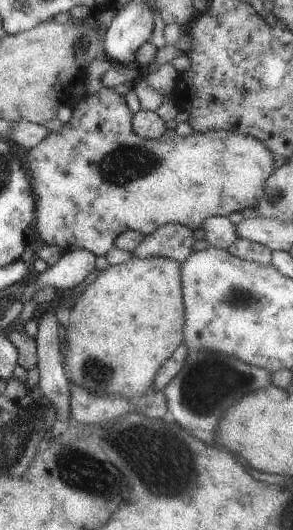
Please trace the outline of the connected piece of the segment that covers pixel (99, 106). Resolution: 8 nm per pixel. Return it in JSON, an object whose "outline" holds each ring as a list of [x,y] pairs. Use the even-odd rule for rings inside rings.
{"outline":[[[101,86],[93,94],[84,94],[82,99],[73,107],[69,121],[61,125],[57,132],[49,132],[35,147],[18,150],[18,157],[24,171],[30,179],[30,190],[35,200],[33,231],[34,238],[43,245],[57,245],[65,251],[84,249],[94,256],[105,255],[114,246],[114,239],[122,231],[133,230],[142,233],[143,237],[155,231],[159,226],[168,223],[179,224],[195,230],[211,216],[225,216],[233,211],[255,208],[257,202],[263,197],[263,188],[266,179],[274,172],[273,154],[260,141],[248,135],[236,134],[227,130],[207,130],[206,132],[193,132],[188,136],[173,134],[168,137],[161,134],[158,138],[143,139],[133,133],[130,126],[131,112],[125,105],[123,96],[117,94],[113,88]]]}

